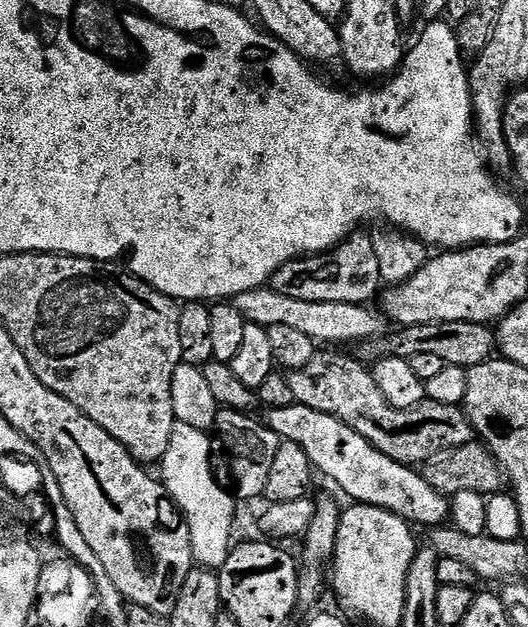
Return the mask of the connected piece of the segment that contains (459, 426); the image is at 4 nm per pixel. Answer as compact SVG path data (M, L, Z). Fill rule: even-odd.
M318 351L307 366L288 373L296 403L339 418L339 422L351 426L351 430L361 434L375 450L400 464L424 466L439 454L474 443L475 433L464 407L428 398L410 408L391 406L387 398L383 398L383 390L379 390L372 371L341 352L344 351Z

